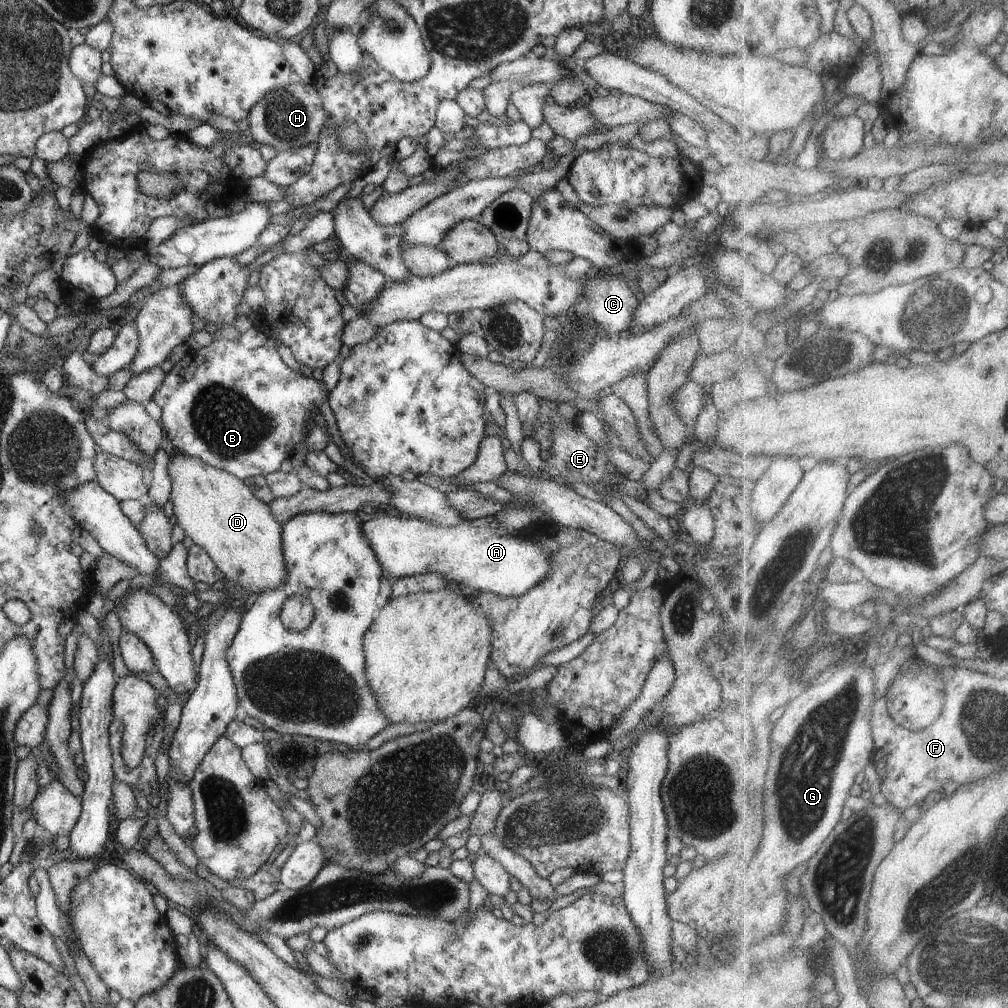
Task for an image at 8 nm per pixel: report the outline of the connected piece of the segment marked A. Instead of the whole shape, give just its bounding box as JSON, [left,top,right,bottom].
[360,512,552,597]

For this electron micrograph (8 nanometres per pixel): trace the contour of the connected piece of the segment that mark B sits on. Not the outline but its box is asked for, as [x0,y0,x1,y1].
[153,339,328,479]

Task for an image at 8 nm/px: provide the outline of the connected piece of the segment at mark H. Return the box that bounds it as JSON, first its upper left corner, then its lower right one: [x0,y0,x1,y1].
[248,79,327,152]

